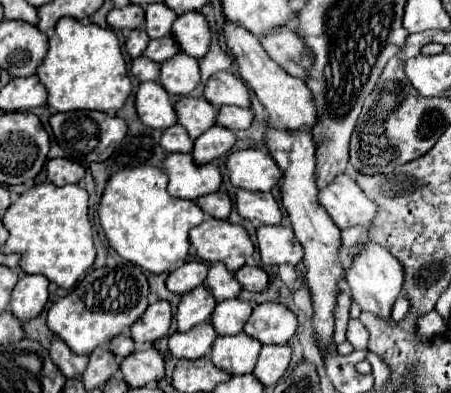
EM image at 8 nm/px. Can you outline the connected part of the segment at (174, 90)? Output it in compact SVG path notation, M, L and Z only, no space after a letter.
M179 52L161 64L161 84L171 96L187 96L201 84L199 60Z

